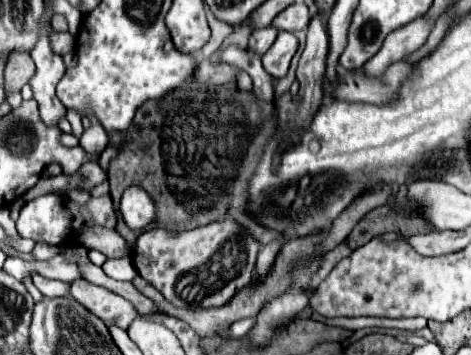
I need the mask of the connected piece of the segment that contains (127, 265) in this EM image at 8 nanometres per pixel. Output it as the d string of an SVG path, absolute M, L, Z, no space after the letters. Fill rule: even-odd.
M126 257L126 261L118 261L118 259L108 259L102 269L120 281L132 281L136 277L136 269L132 265L132 257Z

